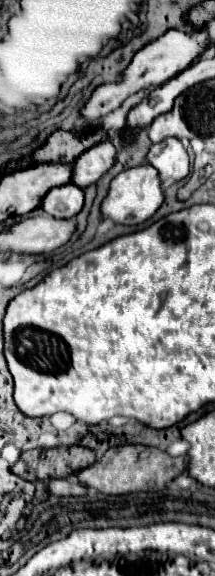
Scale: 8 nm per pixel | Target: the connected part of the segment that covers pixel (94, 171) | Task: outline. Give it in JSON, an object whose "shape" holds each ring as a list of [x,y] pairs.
{"shape":[[[110,139],[100,141],[98,145],[90,147],[78,161],[74,163],[74,183],[82,189],[96,183],[116,161],[116,147]]]}

